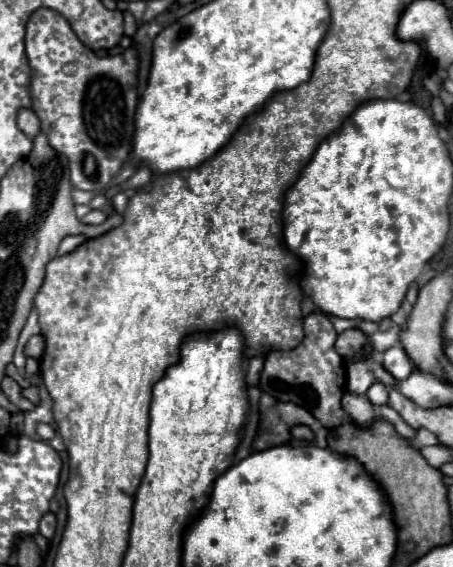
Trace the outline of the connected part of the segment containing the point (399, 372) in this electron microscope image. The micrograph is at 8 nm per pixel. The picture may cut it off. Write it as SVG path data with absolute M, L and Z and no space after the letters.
M393 346L381 354L381 366L395 378L395 380L405 380L413 370L413 362L407 358L405 350L401 346Z

